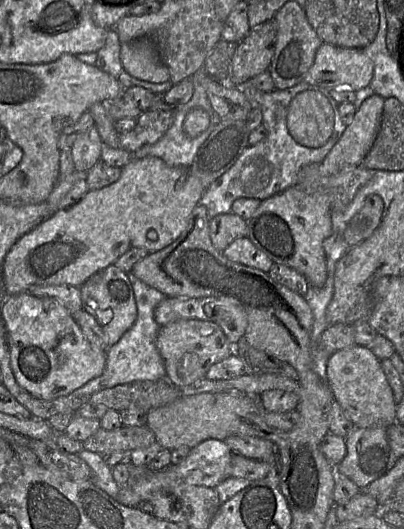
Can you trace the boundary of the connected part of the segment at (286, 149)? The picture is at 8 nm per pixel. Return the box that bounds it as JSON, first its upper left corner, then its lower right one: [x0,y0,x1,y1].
[199,82,347,221]

